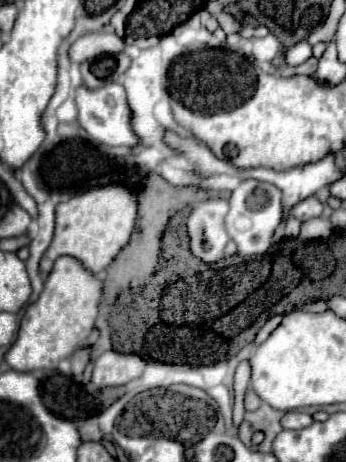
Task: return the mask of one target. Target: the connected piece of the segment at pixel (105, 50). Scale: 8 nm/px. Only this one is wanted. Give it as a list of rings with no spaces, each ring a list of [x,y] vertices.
[[[95,32],[95,34],[85,34],[77,38],[69,48],[69,56],[73,62],[81,64],[89,58],[97,58],[101,54],[119,54],[123,50],[125,50],[125,40],[117,38],[117,34]]]

